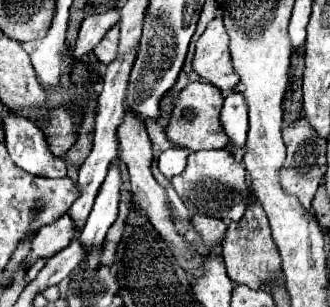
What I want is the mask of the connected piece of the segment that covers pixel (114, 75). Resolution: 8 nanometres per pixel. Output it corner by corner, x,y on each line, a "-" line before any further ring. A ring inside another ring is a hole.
135,50
125,54
123,58
111,62
103,74
103,86
101,86
101,94
99,94
99,110
97,110
97,120
95,120
95,138
93,138
93,150
89,154
89,158
83,162
81,170
79,170
79,180
77,180
77,186
79,186
79,198
75,200
75,204
71,204
67,216
75,222
75,236
81,234
81,228
85,226
87,222
87,216
93,208
93,200
99,192
99,186
103,184
105,180
105,174
109,170
109,164
117,158
117,138
115,138
115,132
117,132
117,126
119,122
123,122
123,100
125,100
125,92
127,92
127,80
129,80
129,72
131,72
131,66
133,66
133,60
135,60

